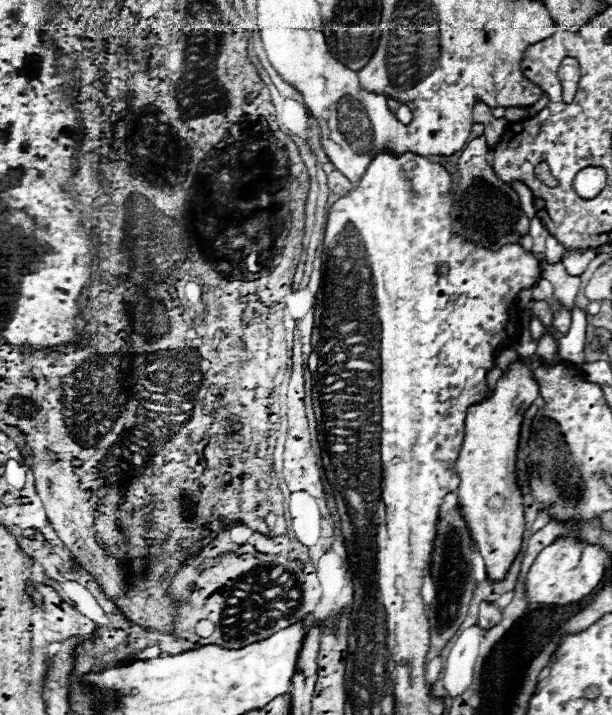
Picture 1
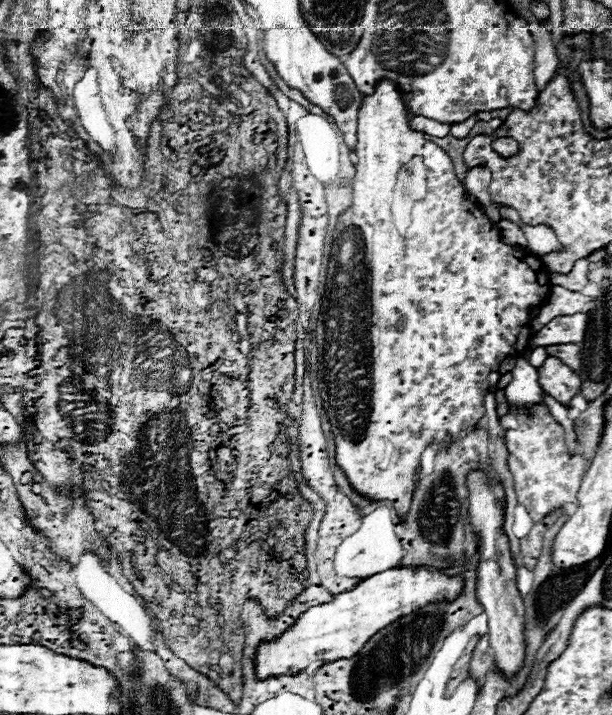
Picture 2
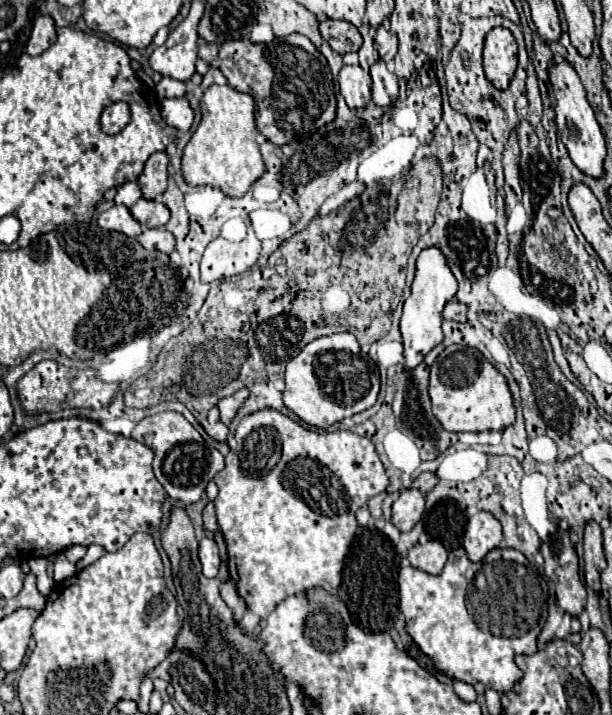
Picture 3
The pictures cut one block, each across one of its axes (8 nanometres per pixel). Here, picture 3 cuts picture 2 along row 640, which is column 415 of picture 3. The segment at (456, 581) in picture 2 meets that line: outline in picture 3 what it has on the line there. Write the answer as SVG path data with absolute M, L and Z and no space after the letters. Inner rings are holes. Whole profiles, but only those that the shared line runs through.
M430 246L424 248L416 260L416 276L412 282L412 294L404 302L404 312L400 320L400 332L404 338L404 358L406 358L406 368L412 370L416 368L424 356L442 342L442 308L448 300L454 298L458 290L458 280L452 274L446 256L442 254L440 248Z

